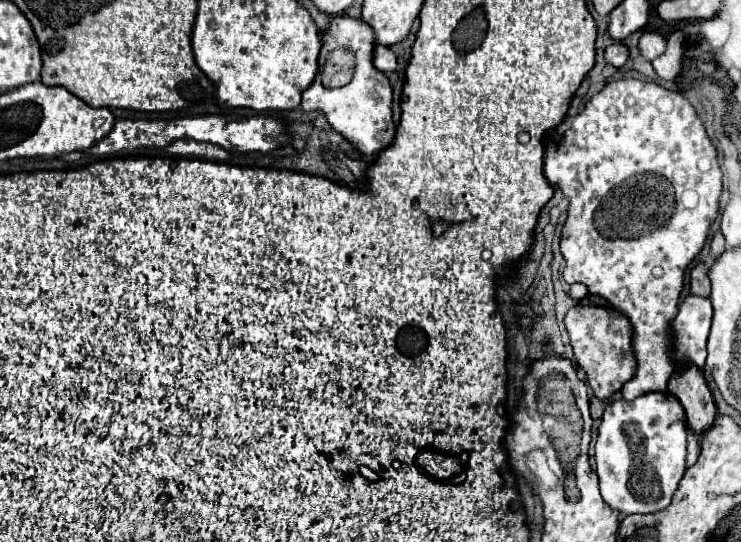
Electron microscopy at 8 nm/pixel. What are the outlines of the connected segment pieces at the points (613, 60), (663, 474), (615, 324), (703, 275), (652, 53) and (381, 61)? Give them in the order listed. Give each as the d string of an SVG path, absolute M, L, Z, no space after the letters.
M614 43L614 45L610 45L610 47L606 49L604 57L606 57L606 61L608 61L610 65L622 67L622 65L626 63L626 59L628 59L628 47L622 45L622 43Z
M646 393L634 401L614 401L606 407L596 439L596 475L604 501L620 513L656 513L670 505L686 469L686 415L672 393Z
M586 295L576 307L566 313L564 325L570 335L574 361L586 373L586 383L592 387L596 399L610 399L622 389L624 383L634 377L636 357L632 351L632 325L628 317L614 309L606 299Z
M698 263L690 273L690 291L694 295L708 297L710 295L710 279L708 279L708 267L704 263Z
M644 33L640 37L640 51L642 51L644 59L652 61L652 59L660 57L664 53L664 49L666 49L666 39L662 35L658 35L658 33Z
M376 45L376 57L374 57L374 63L380 71L388 73L388 71L394 71L396 69L396 55L384 47L384 45Z

